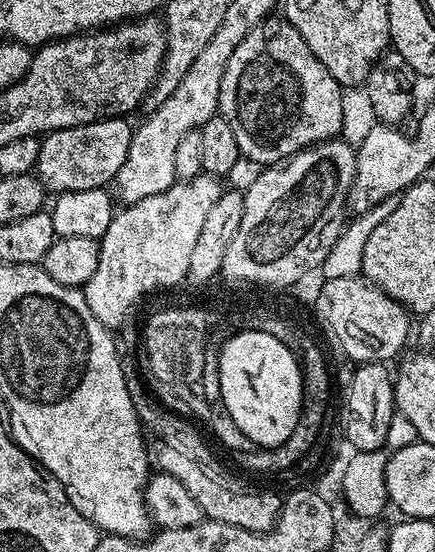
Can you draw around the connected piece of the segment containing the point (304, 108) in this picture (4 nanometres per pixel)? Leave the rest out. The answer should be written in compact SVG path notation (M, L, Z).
M285 16L265 17L248 35L244 43L232 51L228 67L224 67L224 79L220 79L218 113L236 134L239 154L250 161L259 161L259 166L273 167L296 156L312 145L337 138L342 132L341 99L343 86L312 55L308 43L287 22Z

